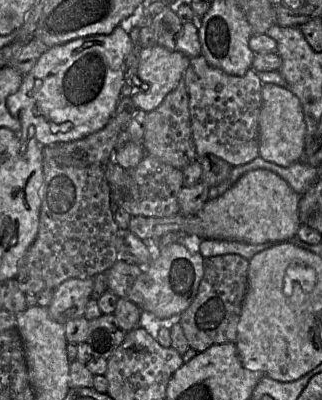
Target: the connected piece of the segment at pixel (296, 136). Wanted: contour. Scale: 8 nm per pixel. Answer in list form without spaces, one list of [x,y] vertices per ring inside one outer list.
[[[265,83],[259,115],[259,155],[282,167],[302,161],[305,149],[306,123],[299,98],[287,87]]]

